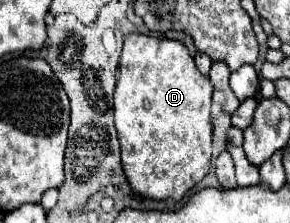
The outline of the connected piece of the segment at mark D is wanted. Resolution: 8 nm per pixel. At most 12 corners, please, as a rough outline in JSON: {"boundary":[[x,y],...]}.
{"boundary":[[125,37],[123,173],[183,199],[211,165],[211,81],[181,41]]}

